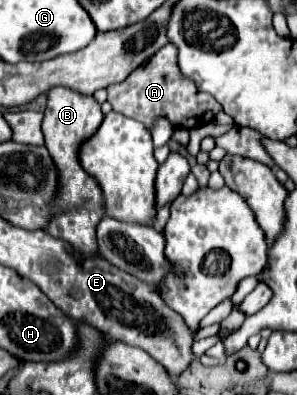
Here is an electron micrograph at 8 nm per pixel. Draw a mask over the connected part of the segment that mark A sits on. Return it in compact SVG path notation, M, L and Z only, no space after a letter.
M165 44L163 48L159 48L145 64L141 64L141 68L135 68L125 78L125 82L111 84L107 88L107 102L113 106L115 112L139 120L147 128L157 116L167 116L177 128L193 128L211 122L217 112L223 110L217 100L213 100L213 96L199 92L189 78L181 76L177 68L177 48L173 44Z

